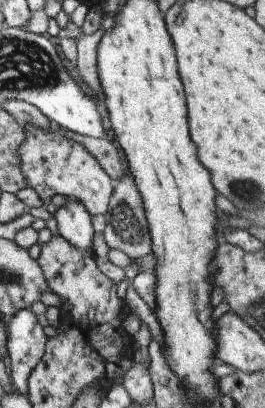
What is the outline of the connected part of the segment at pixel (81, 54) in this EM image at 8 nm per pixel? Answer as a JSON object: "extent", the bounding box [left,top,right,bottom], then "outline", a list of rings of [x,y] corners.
{"extent":[77,26,104,94],"outline":[[[101,26],[91,35],[85,36],[82,32],[77,38],[77,74],[81,76],[81,80],[89,86],[89,90],[95,94],[101,94],[101,85],[98,79],[96,69],[96,48],[99,44],[99,39],[104,35],[104,30]]]}

